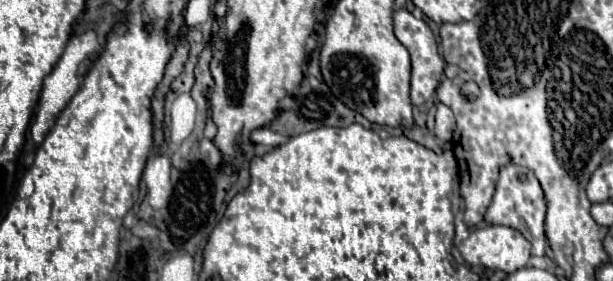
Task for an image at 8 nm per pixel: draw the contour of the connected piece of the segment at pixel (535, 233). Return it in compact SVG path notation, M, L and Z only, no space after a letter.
M516 164L504 166L500 170L496 192L484 214L484 220L488 224L502 224L508 228L516 228L532 244L532 254L544 256L546 254L544 214L546 214L546 202L544 202L544 194L542 194L542 188L540 188L536 176L528 168L522 168Z

